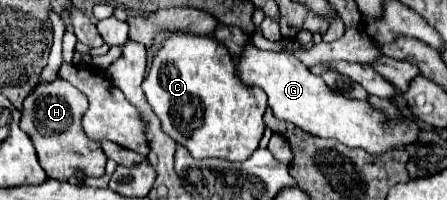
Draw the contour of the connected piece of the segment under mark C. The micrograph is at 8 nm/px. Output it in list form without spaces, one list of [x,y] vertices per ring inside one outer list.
[[[187,33],[169,35],[153,59],[151,71],[143,81],[143,91],[149,105],[153,107],[155,115],[161,121],[163,133],[167,133],[177,145],[185,147],[195,159],[217,157],[225,161],[245,161],[259,147],[259,141],[265,131],[263,113],[267,109],[267,95],[257,87],[241,85],[241,81],[235,75],[233,57],[211,35],[205,37],[195,37]]]

